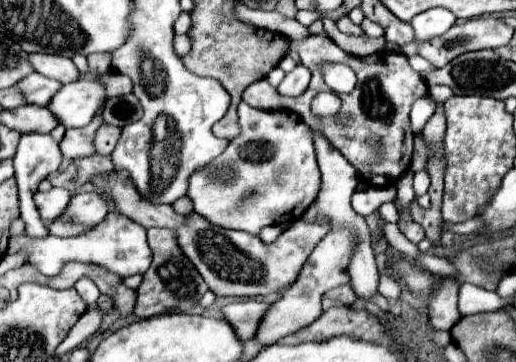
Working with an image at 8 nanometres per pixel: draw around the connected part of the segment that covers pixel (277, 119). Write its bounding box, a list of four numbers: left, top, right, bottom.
[188,102,320,234]

